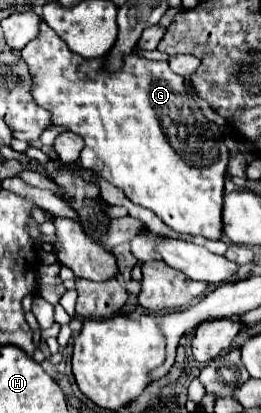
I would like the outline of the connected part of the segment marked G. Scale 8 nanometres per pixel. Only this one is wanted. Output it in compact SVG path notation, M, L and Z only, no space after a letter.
M41 23L41 31L39 35L27 43L27 47L21 51L21 57L27 61L29 65L29 71L33 75L33 81L35 81L35 87L33 87L33 97L35 101L47 109L51 113L51 121L53 125L63 125L67 127L69 131L73 133L79 133L83 139L85 139L85 147L81 151L81 165L95 171L97 175L101 175L105 181L109 181L111 185L119 187L129 201L141 205L141 207L147 207L151 209L165 225L169 225L171 229L179 231L179 233L187 233L187 235L201 235L205 239L221 239L221 233L223 233L223 223L221 223L221 207L223 207L223 181L225 181L225 169L227 169L227 159L229 159L229 151L227 151L227 145L223 143L223 131L217 123L209 121L203 111L197 107L197 103L191 99L187 87L185 87L185 79L181 75L175 75L171 69L169 69L169 63L167 61L149 61L145 57L139 57L135 53L131 55L125 55L123 57L123 67L117 69L115 73L111 71L105 71L105 61L107 57L103 59L83 59L81 55L75 55L73 51L69 51L67 43L63 43L63 39L59 39L59 35L55 35L55 31L51 31L51 27L47 27L47 23Z

